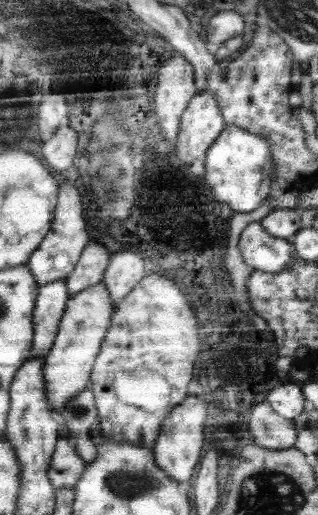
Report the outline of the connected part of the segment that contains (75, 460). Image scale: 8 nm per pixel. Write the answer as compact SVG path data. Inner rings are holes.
M68 439L59 441L55 446L55 455L52 456L51 466L47 470L47 477L57 488L75 489L76 484L86 472L87 463L82 460L78 452Z

